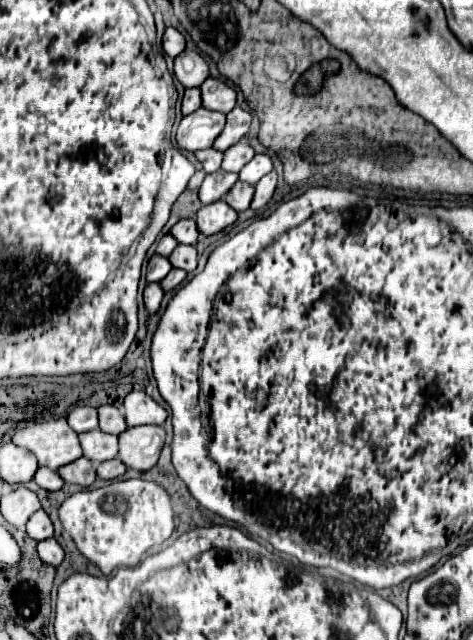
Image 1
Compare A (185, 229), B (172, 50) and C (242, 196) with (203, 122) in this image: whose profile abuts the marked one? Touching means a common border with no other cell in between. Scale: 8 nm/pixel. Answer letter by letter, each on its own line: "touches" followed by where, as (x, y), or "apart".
A: apart
B: apart
C: apart

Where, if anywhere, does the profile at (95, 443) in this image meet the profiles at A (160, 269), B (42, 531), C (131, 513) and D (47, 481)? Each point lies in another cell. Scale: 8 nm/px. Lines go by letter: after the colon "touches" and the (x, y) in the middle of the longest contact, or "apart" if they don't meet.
A: apart
B: apart
C: apart
D: apart

